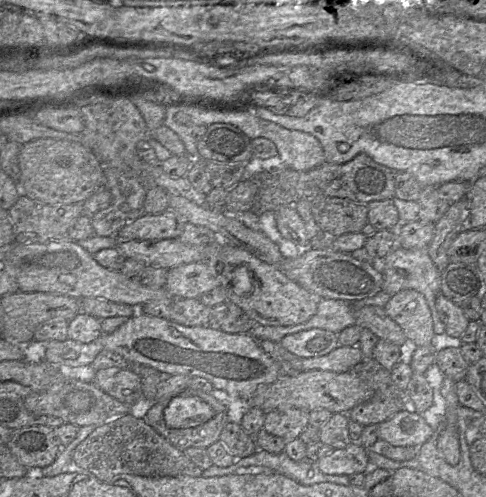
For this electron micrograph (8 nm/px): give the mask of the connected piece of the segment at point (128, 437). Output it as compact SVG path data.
M127 414L95 428L73 451L74 467L82 468L103 481L118 475L144 477L174 477L202 475L203 470L190 461L182 451L171 445L149 426L143 418Z

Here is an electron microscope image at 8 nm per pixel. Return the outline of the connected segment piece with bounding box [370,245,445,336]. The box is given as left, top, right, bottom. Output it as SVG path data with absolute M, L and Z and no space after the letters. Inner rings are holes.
M396 245L392 251L382 259L370 259L377 270L383 275L382 291L391 296L405 289L412 289L424 295L427 304L430 308L433 319L434 334L443 335L445 333L445 325L439 317L436 309L436 298L441 293L441 276L442 273L438 270L429 256L428 247L415 250L407 250Z

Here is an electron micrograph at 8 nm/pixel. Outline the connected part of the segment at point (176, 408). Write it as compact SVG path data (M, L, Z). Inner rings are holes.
M176 394L169 398L164 410L168 428L185 429L200 426L214 416L214 410L198 397Z

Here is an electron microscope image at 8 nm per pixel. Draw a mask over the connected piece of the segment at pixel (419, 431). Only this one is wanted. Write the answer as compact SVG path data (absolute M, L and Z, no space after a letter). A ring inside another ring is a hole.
M409 406L378 424L378 438L392 446L421 447L433 432L422 416Z

